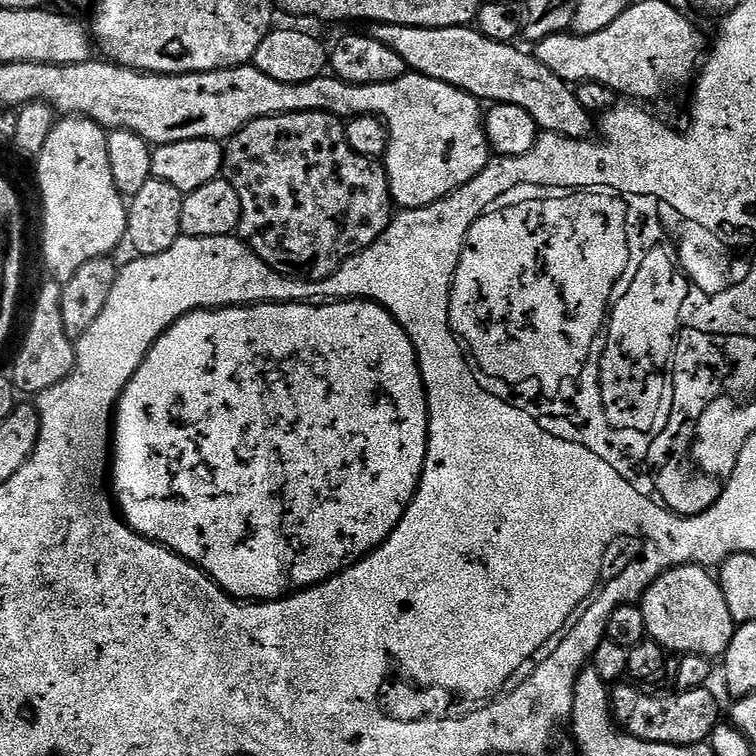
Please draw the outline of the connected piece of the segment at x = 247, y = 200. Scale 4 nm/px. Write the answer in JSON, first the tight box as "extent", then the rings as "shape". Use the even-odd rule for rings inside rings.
{"extent":[222,112,394,282],"shape":[[[328,112],[278,114],[250,122],[245,128],[232,135],[224,144],[224,171],[222,176],[223,179],[230,182],[230,186],[234,186],[234,190],[238,190],[238,202],[242,202],[238,235],[255,256],[262,258],[262,262],[271,266],[273,272],[280,272],[284,276],[309,282],[324,280],[327,276],[333,276],[351,256],[357,256],[359,252],[366,250],[366,246],[374,243],[388,229],[388,224],[394,215],[388,171],[379,159],[363,156],[354,150],[350,150],[350,142],[346,142],[344,126],[345,121],[341,117],[332,116]]]}

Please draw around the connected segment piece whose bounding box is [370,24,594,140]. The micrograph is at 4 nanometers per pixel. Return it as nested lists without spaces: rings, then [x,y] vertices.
[[[372,24],[370,35],[382,42],[382,46],[390,46],[390,50],[394,50],[394,54],[398,54],[398,58],[402,58],[413,73],[446,82],[469,92],[481,102],[522,106],[522,110],[534,118],[537,129],[571,140],[582,140],[593,135],[593,113],[582,106],[573,85],[542,66],[531,51],[523,52],[515,48],[515,43],[494,41],[472,26],[419,28],[401,24]]]

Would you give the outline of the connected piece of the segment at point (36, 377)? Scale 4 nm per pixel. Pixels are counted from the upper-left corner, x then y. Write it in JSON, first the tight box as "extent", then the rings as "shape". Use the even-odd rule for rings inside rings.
{"extent":[10,282,76,398],"shape":[[[47,282],[40,288],[36,301],[32,304],[32,317],[28,320],[28,333],[24,336],[24,345],[12,364],[10,379],[17,393],[25,392],[28,398],[35,398],[41,392],[50,390],[50,386],[58,386],[74,370],[76,365],[76,346],[66,334],[66,326],[62,326],[62,294],[61,285]]]}

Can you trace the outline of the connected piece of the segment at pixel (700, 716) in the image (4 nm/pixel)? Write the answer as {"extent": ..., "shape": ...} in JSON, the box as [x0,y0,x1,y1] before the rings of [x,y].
{"extent":[611,682,721,748],"shape":[[[620,682],[611,689],[612,715],[616,717],[617,724],[634,738],[685,748],[691,744],[705,743],[716,725],[721,723],[720,704],[711,687],[685,692],[676,690],[673,696],[647,696],[644,692],[635,692],[631,686],[631,683]]]}

